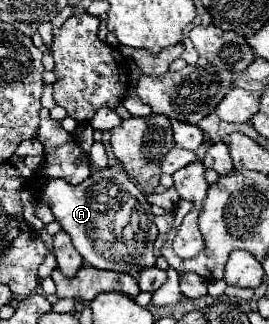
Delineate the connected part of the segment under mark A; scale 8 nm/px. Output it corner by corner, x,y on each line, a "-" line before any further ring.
122,167
98,169
80,185
72,185
64,179
50,179
38,187
38,199
52,209
56,221
68,231
86,265
138,277
142,267
152,267
156,263
152,247
158,229
154,225
152,205

